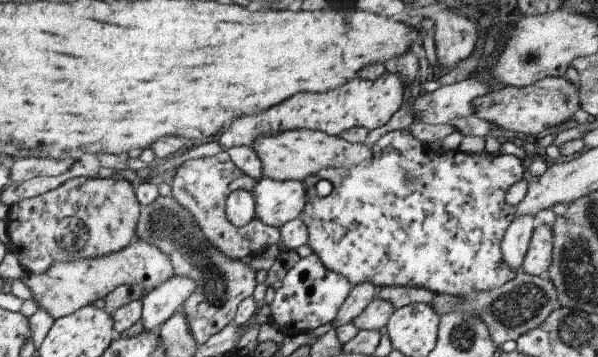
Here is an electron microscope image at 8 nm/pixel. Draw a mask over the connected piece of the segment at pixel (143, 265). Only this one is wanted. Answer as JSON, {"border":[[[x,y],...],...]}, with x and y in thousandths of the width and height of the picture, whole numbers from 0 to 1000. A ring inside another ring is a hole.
{"border":[[[222,664],[222,672],[209,695],[171,720],[95,731],[70,765],[38,759],[35,784],[52,812],[54,840],[62,852],[64,863],[70,863],[72,871],[82,877],[90,894],[97,894],[99,888],[115,885],[140,857],[156,854],[159,840],[176,835],[186,815],[191,815],[202,798],[236,798],[246,824],[268,796],[286,782],[291,756],[278,709],[253,686],[249,672],[242,678],[229,664]]]}

